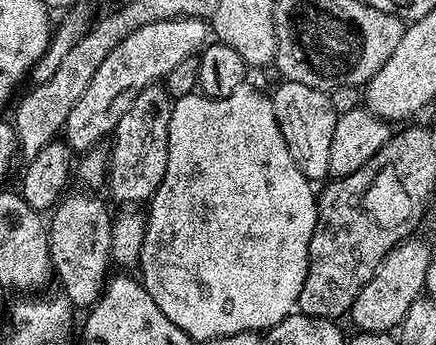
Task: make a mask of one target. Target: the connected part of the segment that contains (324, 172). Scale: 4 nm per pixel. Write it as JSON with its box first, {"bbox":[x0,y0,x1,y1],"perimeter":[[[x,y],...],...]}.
{"bbox":[271,81,338,181],"perimeter":[[[288,81],[278,82],[278,87],[271,91],[273,108],[275,109],[275,121],[279,121],[279,129],[283,133],[283,141],[287,141],[287,149],[303,177],[310,181],[325,181],[330,178],[331,169],[331,136],[335,133],[338,114],[332,108],[328,94],[311,85],[299,85]]]}

